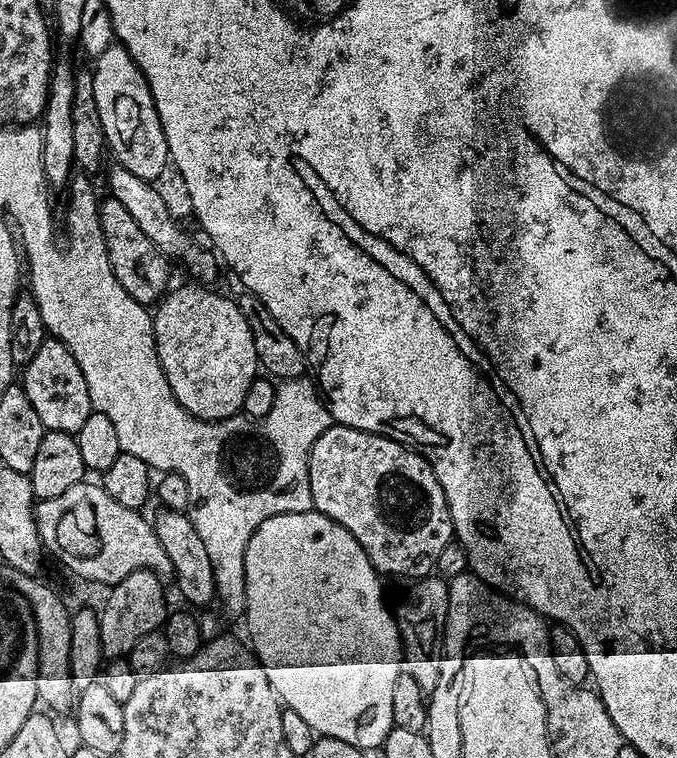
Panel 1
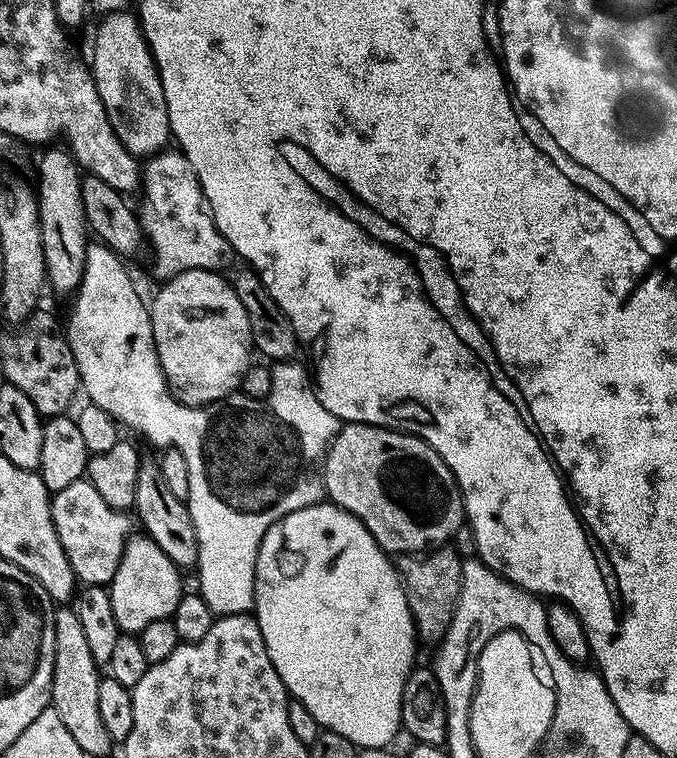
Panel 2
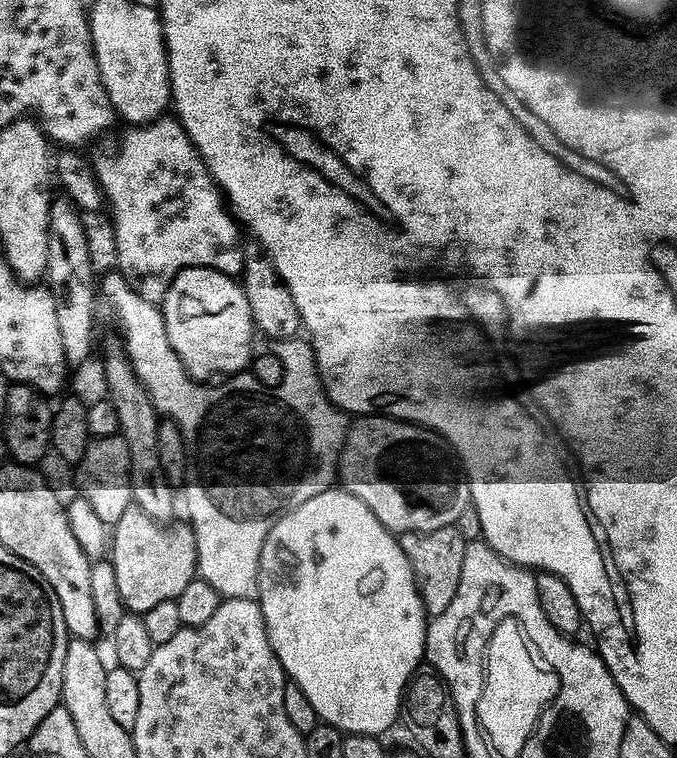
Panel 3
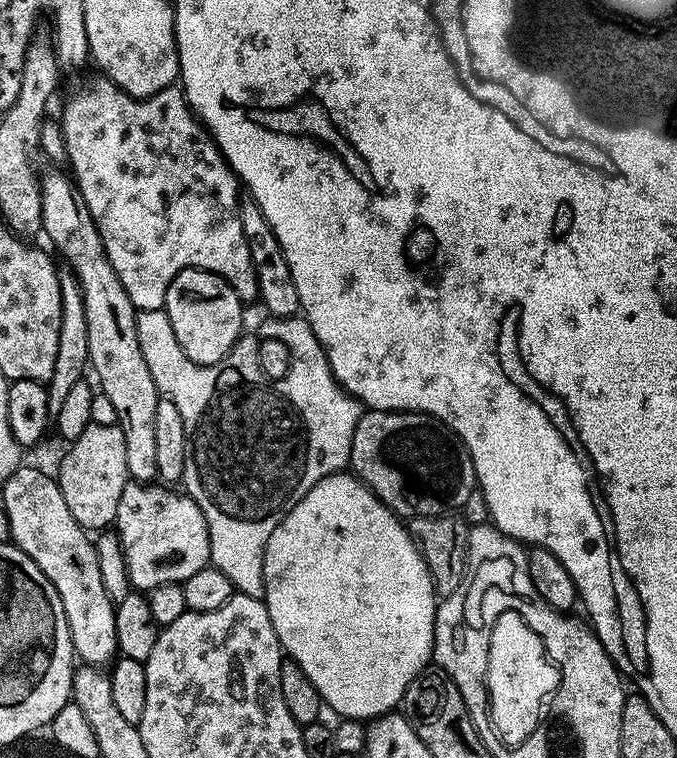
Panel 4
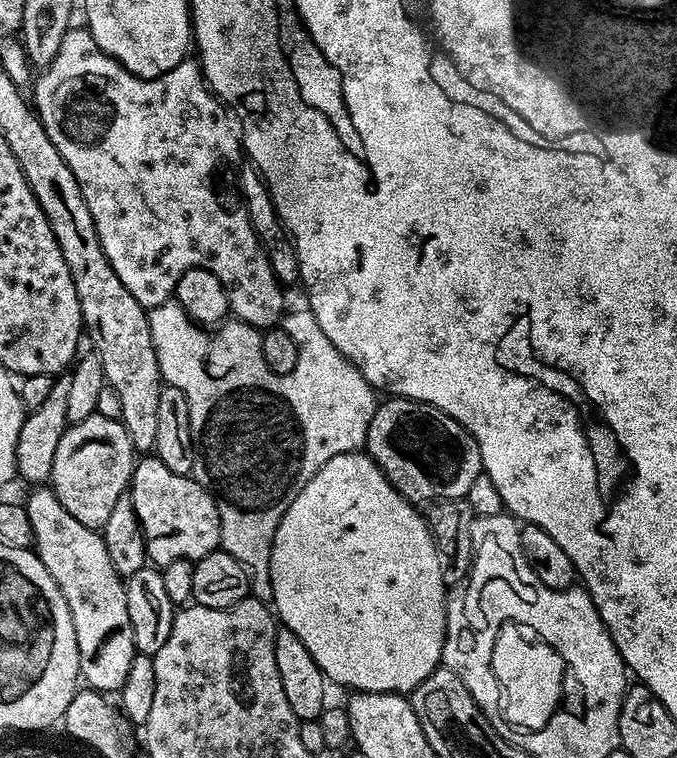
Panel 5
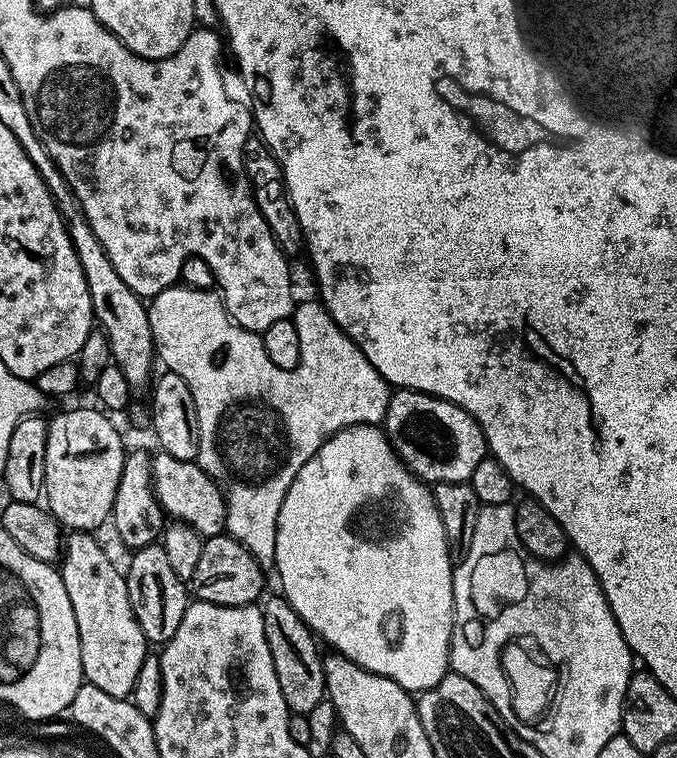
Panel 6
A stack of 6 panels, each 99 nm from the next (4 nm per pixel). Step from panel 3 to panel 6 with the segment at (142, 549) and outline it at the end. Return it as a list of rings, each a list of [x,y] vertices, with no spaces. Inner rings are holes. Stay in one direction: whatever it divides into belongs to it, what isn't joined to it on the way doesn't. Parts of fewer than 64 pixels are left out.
[[[157,451],[152,457],[152,481],[158,502],[173,521],[189,524],[195,532],[205,538],[219,536],[225,531],[224,493],[195,460],[179,460],[171,454]]]

